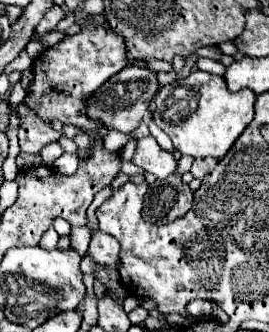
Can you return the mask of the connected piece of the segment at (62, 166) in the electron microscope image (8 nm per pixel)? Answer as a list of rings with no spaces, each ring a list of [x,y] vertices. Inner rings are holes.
[[[64,153],[52,167],[54,167],[58,173],[72,175],[72,173],[78,169],[78,155],[76,155],[76,153]]]

